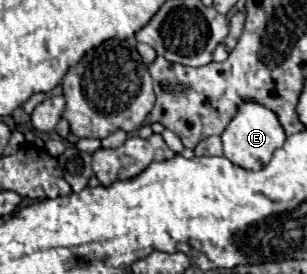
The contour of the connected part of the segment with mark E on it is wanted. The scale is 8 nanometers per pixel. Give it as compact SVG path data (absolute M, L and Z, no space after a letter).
M247 100L239 106L237 116L225 128L221 142L223 142L223 154L225 154L227 160L231 160L231 164L247 168L247 170L261 170L271 160L273 152L279 146L283 146L285 132L279 124L277 116L269 108Z

